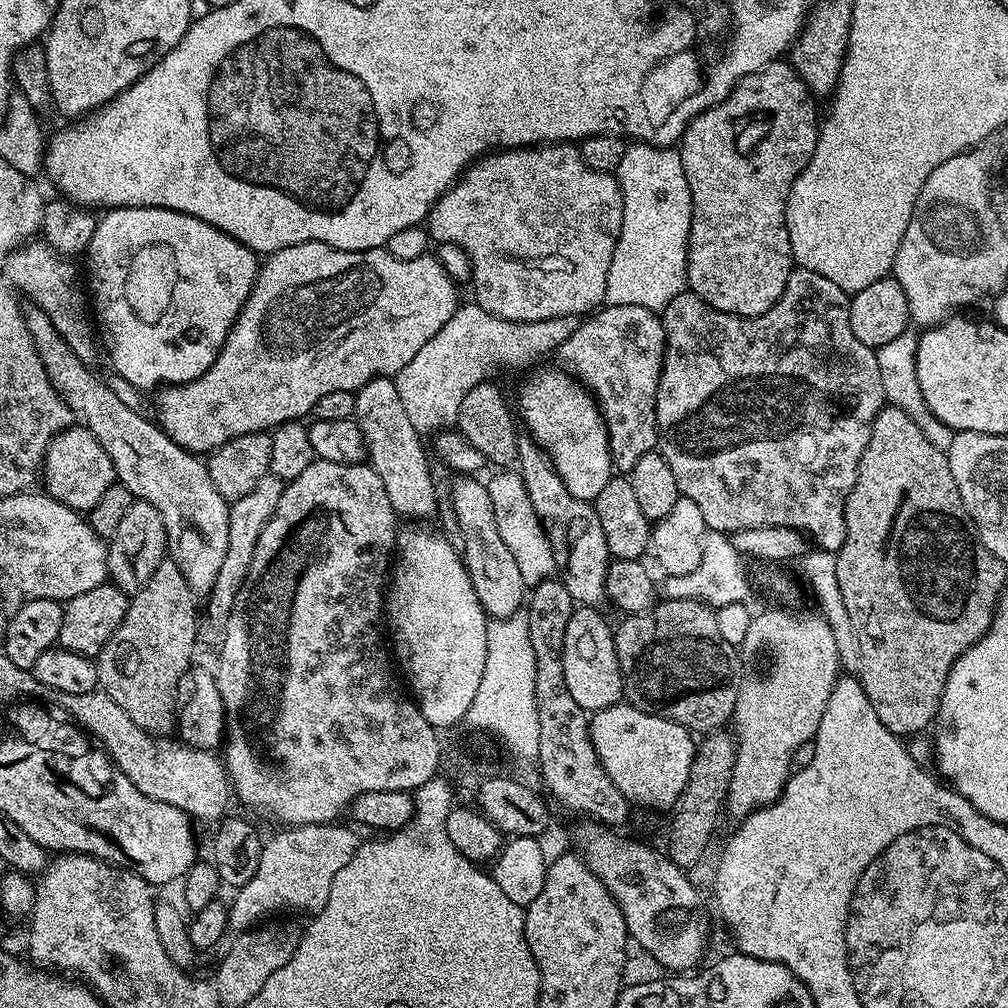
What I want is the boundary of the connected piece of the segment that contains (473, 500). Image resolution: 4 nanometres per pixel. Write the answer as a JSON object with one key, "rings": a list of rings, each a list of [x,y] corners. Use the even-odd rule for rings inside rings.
{"rings":[[[460,474],[455,479],[450,507],[454,510],[456,532],[464,543],[462,559],[472,589],[478,594],[478,602],[489,617],[512,616],[521,611],[525,603],[526,585],[522,573],[518,571],[518,562],[514,562],[514,554],[510,554],[506,542],[502,542],[502,534],[498,534],[498,524],[494,522],[494,506],[490,506],[488,485],[481,481],[479,484],[476,481],[479,479],[472,474]]]}

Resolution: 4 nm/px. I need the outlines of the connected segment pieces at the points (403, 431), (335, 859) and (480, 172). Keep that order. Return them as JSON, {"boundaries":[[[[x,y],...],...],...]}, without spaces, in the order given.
{"boundaries":[[[[376,376],[356,393],[356,414],[366,445],[366,456],[372,469],[382,478],[390,506],[394,506],[397,517],[409,516],[412,520],[435,517],[436,484],[432,481],[432,470],[428,466],[428,456],[424,453],[421,433],[410,426],[410,417],[402,406],[402,398],[396,389],[395,379]]],[[[333,822],[331,824],[304,824],[290,826],[263,841],[263,852],[259,858],[258,870],[246,886],[237,889],[228,908],[229,929],[234,932],[248,930],[267,918],[276,916],[282,910],[298,910],[315,914],[326,906],[333,886],[334,876],[353,858],[360,845],[360,838],[348,828]]],[[[575,143],[537,144],[527,148],[492,150],[481,156],[479,160],[472,161],[460,173],[456,183],[451,188],[447,188],[436,199],[436,204],[428,211],[426,229],[429,237],[437,245],[457,244],[462,250],[466,250],[466,254],[472,263],[471,283],[476,284],[474,300],[482,310],[515,324],[533,324],[539,320],[549,320],[559,316],[583,317],[585,314],[599,309],[605,303],[606,280],[610,274],[614,250],[622,230],[623,209],[624,199],[620,193],[619,180],[616,179],[613,173],[599,172],[590,166],[586,166],[580,149]]]]}

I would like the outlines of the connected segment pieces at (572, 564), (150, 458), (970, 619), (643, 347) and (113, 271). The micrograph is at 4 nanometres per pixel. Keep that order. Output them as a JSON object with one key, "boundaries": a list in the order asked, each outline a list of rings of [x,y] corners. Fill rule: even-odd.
{"boundaries":[[[[527,434],[517,435],[518,471],[530,494],[536,516],[548,535],[550,546],[554,550],[554,562],[558,578],[566,586],[573,601],[580,606],[600,606],[605,603],[607,572],[610,563],[606,534],[602,534],[602,522],[598,522],[595,507],[589,501],[574,498],[562,482],[552,460]]],[[[29,311],[26,319],[38,358],[56,393],[66,402],[73,417],[98,438],[102,450],[110,454],[117,481],[126,485],[135,499],[150,502],[158,514],[171,518],[168,524],[171,559],[182,570],[182,578],[186,578],[193,592],[211,593],[228,549],[230,504],[214,490],[207,463],[175,444],[163,428],[149,417],[147,420],[147,415],[121,403],[111,383],[107,379],[99,380],[84,365],[85,361],[60,337],[43,312]],[[172,516],[176,517],[172,520]]],[[[885,406],[881,408],[878,418],[874,418],[874,426],[870,432],[870,442],[860,459],[858,478],[846,498],[844,507],[846,514],[846,542],[842,542],[836,553],[838,566],[838,587],[842,590],[842,602],[846,602],[846,611],[850,613],[850,622],[854,625],[854,638],[858,638],[858,654],[860,667],[858,679],[866,690],[866,698],[870,698],[870,706],[874,706],[874,714],[878,714],[878,722],[886,726],[894,735],[901,738],[912,738],[924,727],[931,725],[936,719],[936,711],[942,698],[942,690],[946,686],[946,678],[954,666],[954,662],[974,646],[988,632],[992,625],[992,616],[996,613],[996,602],[1000,598],[1000,591],[1006,586],[1004,572],[1006,566],[980,541],[973,524],[962,502],[962,494],[958,494],[958,486],[954,482],[954,474],[950,474],[950,462],[945,449],[934,446],[926,434],[906,414],[906,410]]],[[[617,304],[593,311],[558,350],[563,367],[583,381],[600,405],[617,473],[631,473],[634,462],[657,447],[656,395],[665,355],[663,319],[646,306]]],[[[114,208],[105,211],[103,215],[104,217],[101,215],[97,219],[96,229],[88,243],[86,253],[88,284],[86,280],[86,288],[90,293],[90,304],[94,309],[99,331],[101,328],[104,331],[105,338],[108,339],[108,356],[112,359],[112,372],[117,376],[126,378],[126,381],[141,390],[152,387],[155,389],[157,386],[170,384],[185,384],[191,380],[197,380],[212,365],[214,358],[220,353],[220,347],[226,342],[232,323],[238,318],[238,314],[254,286],[258,271],[257,253],[251,252],[245,244],[238,242],[230,234],[226,234],[190,214],[182,214],[169,208]]]]}

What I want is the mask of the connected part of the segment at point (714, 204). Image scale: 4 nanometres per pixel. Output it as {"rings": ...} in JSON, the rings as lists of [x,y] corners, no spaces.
{"rings":[[[783,59],[773,60],[771,64],[762,66],[754,74],[746,74],[741,78],[734,86],[734,90],[730,90],[730,94],[722,102],[718,102],[713,108],[707,108],[705,112],[699,112],[686,126],[684,135],[678,141],[682,170],[686,170],[686,182],[690,186],[690,198],[692,199],[686,284],[695,296],[702,298],[710,306],[714,306],[714,310],[722,310],[726,314],[735,316],[766,314],[766,310],[770,310],[770,306],[774,306],[774,302],[778,302],[778,298],[782,298],[782,290],[786,290],[786,282],[794,267],[790,234],[786,226],[786,202],[798,174],[810,162],[816,149],[816,140],[820,137],[815,102],[817,103],[814,94],[806,86],[806,82],[802,82],[799,74],[792,69],[791,63],[785,62]]]}

